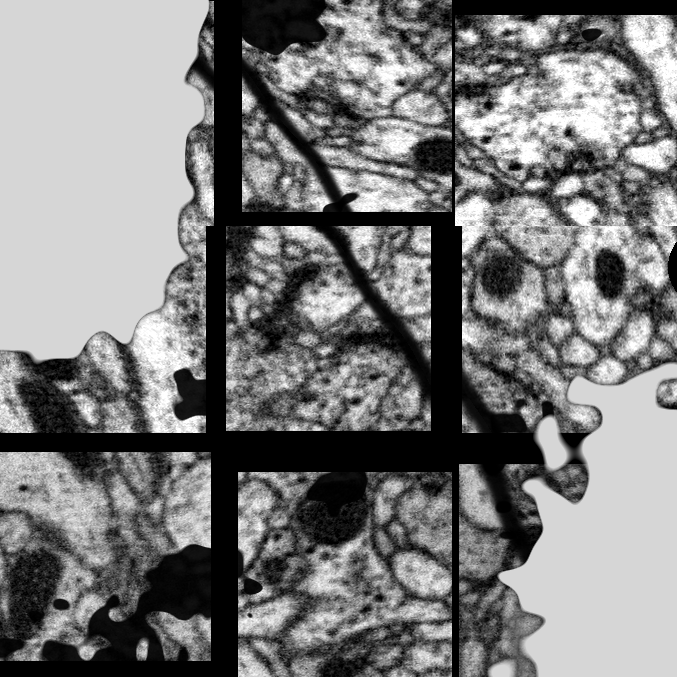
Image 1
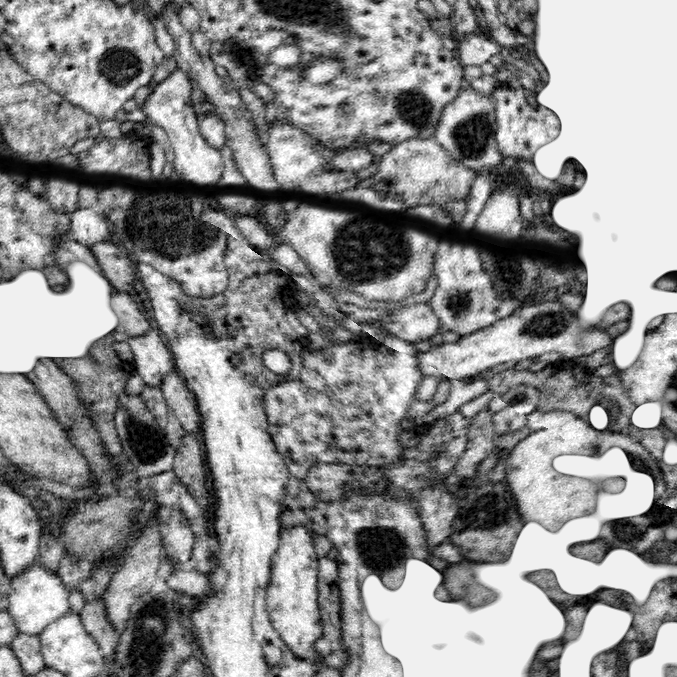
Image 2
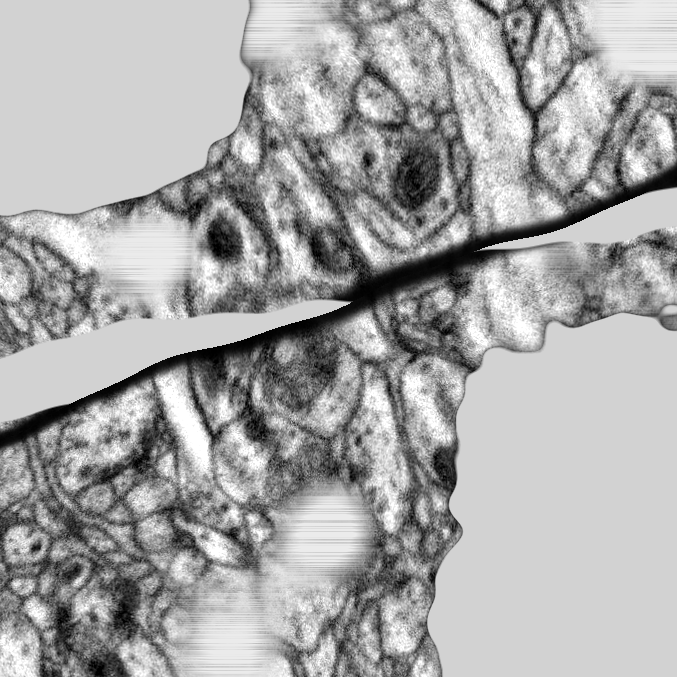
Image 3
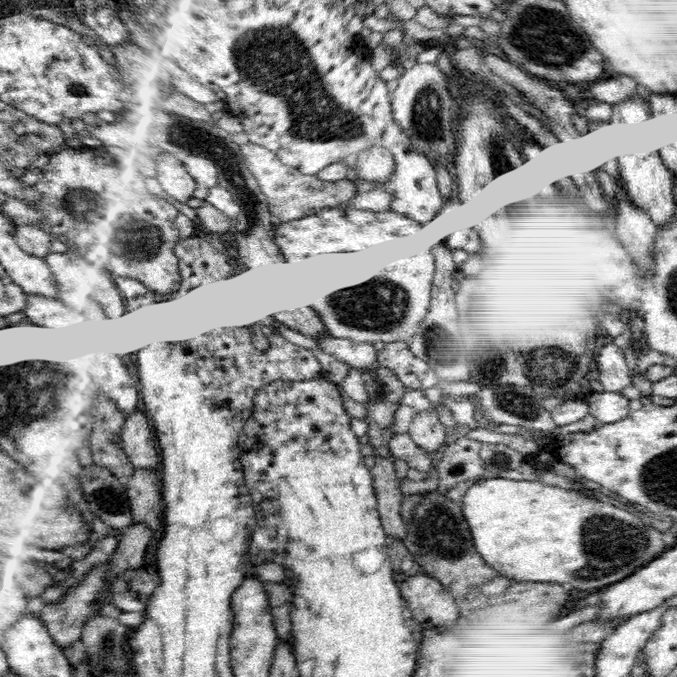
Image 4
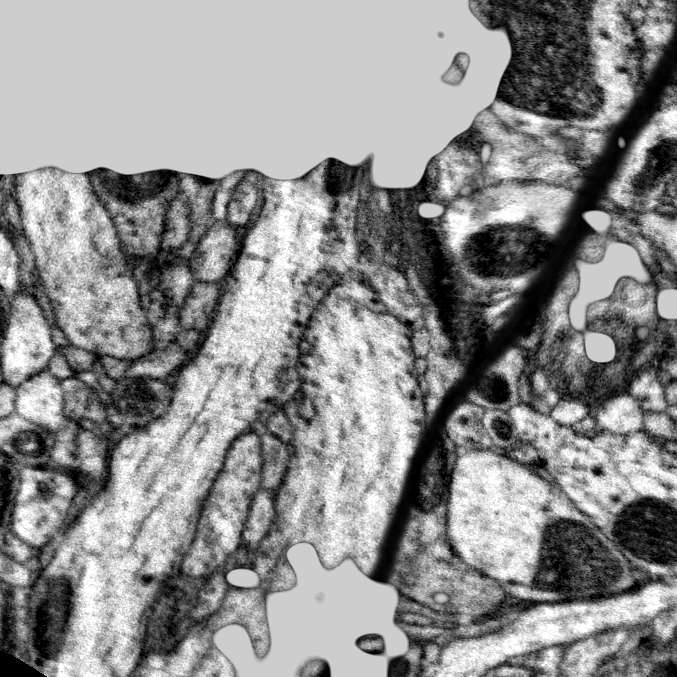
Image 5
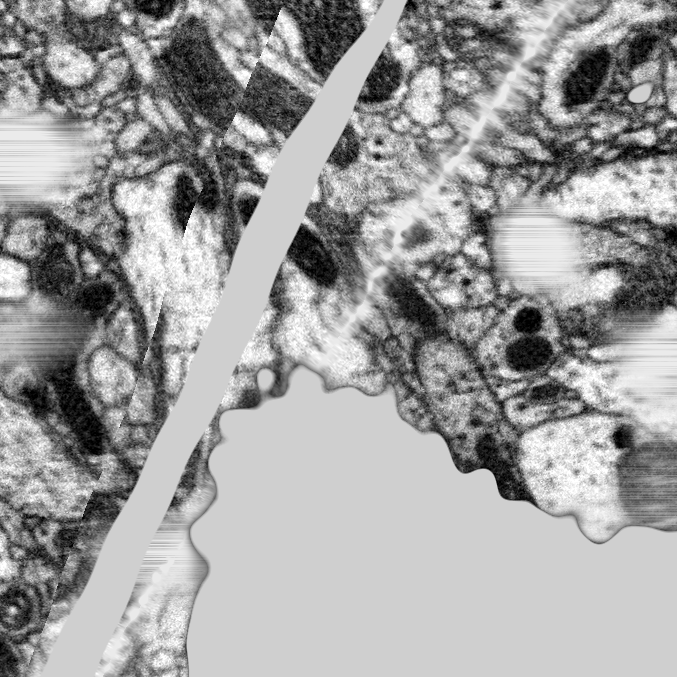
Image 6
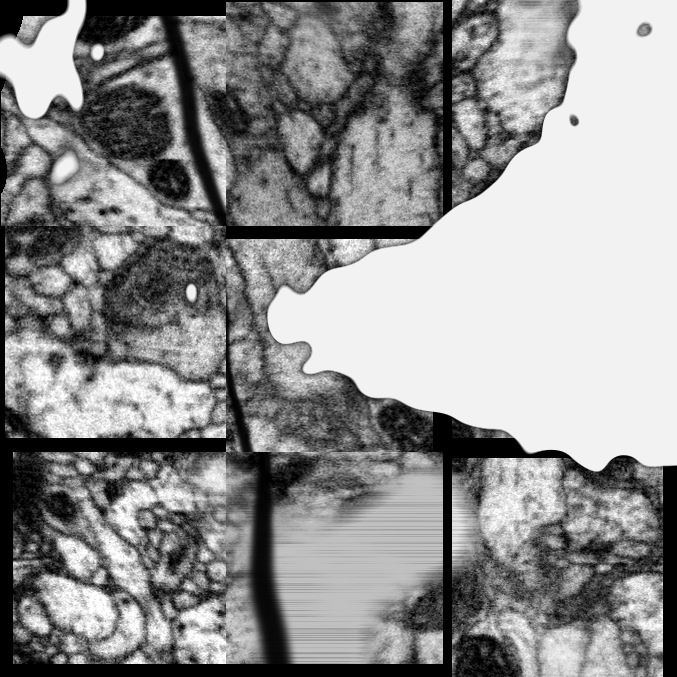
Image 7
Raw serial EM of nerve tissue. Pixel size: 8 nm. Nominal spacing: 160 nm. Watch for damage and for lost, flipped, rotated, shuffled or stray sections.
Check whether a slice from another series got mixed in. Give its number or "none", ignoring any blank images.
3

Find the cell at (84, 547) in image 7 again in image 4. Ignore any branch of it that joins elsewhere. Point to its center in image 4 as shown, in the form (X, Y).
(646, 181)

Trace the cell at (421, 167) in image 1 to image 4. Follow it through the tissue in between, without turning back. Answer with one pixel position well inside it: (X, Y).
(376, 164)

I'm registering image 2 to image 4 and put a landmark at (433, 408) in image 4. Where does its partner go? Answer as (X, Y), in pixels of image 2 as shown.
(450, 357)

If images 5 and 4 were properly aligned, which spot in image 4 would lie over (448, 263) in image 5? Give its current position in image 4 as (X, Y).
(322, 315)

